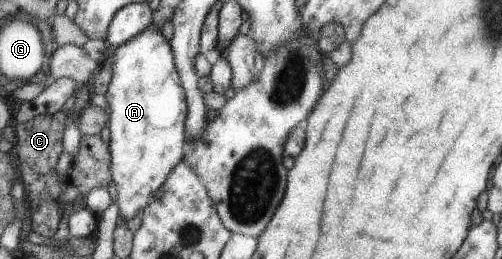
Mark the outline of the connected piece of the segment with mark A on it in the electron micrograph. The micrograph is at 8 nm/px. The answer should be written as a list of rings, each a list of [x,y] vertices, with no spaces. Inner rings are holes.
[[[151,23],[141,31],[137,33],[135,37],[131,37],[129,41],[125,41],[123,45],[119,45],[113,53],[113,65],[111,65],[112,75],[107,88],[104,93],[105,99],[108,103],[108,124],[106,125],[110,131],[110,139],[108,144],[108,150],[110,153],[110,181],[115,188],[115,203],[117,203],[118,215],[127,222],[132,217],[135,217],[139,211],[141,211],[149,202],[153,192],[163,185],[167,175],[171,173],[171,169],[179,163],[179,159],[182,159],[183,152],[185,150],[184,139],[184,121],[186,118],[186,99],[184,95],[184,89],[181,87],[177,71],[175,71],[175,65],[173,63],[173,55],[171,53],[169,41],[167,41],[161,30],[155,29]]]

